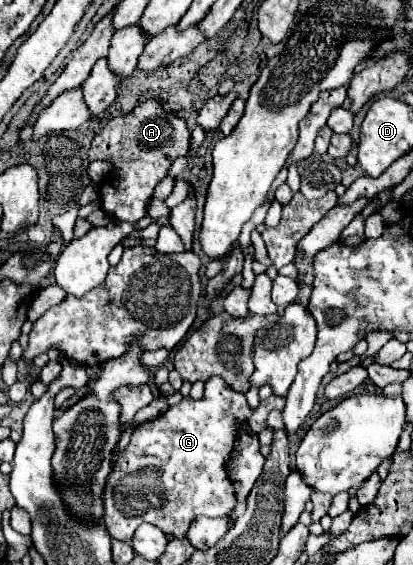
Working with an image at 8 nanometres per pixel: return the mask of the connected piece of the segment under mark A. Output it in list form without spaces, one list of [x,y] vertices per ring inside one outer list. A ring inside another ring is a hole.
[[[148,99],[136,105],[128,115],[114,117],[92,141],[90,161],[110,163],[110,175],[100,185],[100,207],[118,221],[136,223],[146,217],[148,199],[154,187],[168,175],[176,157],[188,153],[190,131],[186,121],[168,111],[160,99]]]

